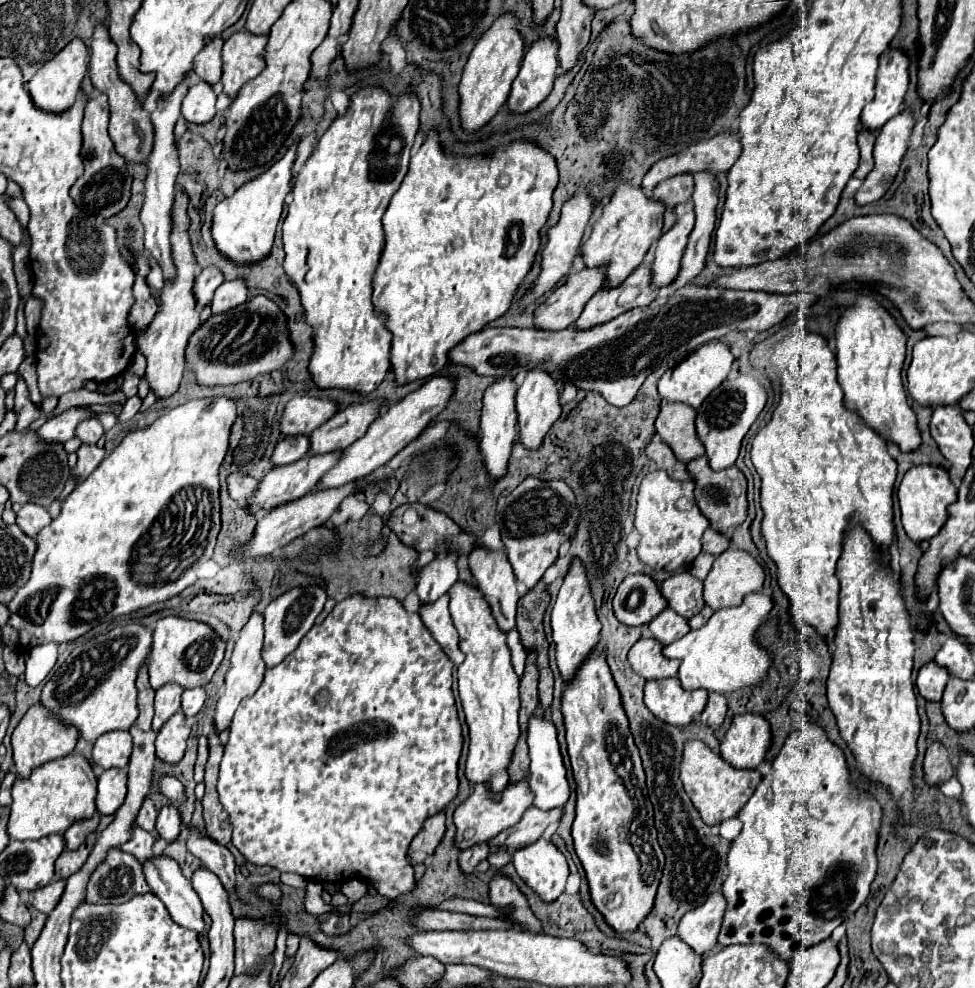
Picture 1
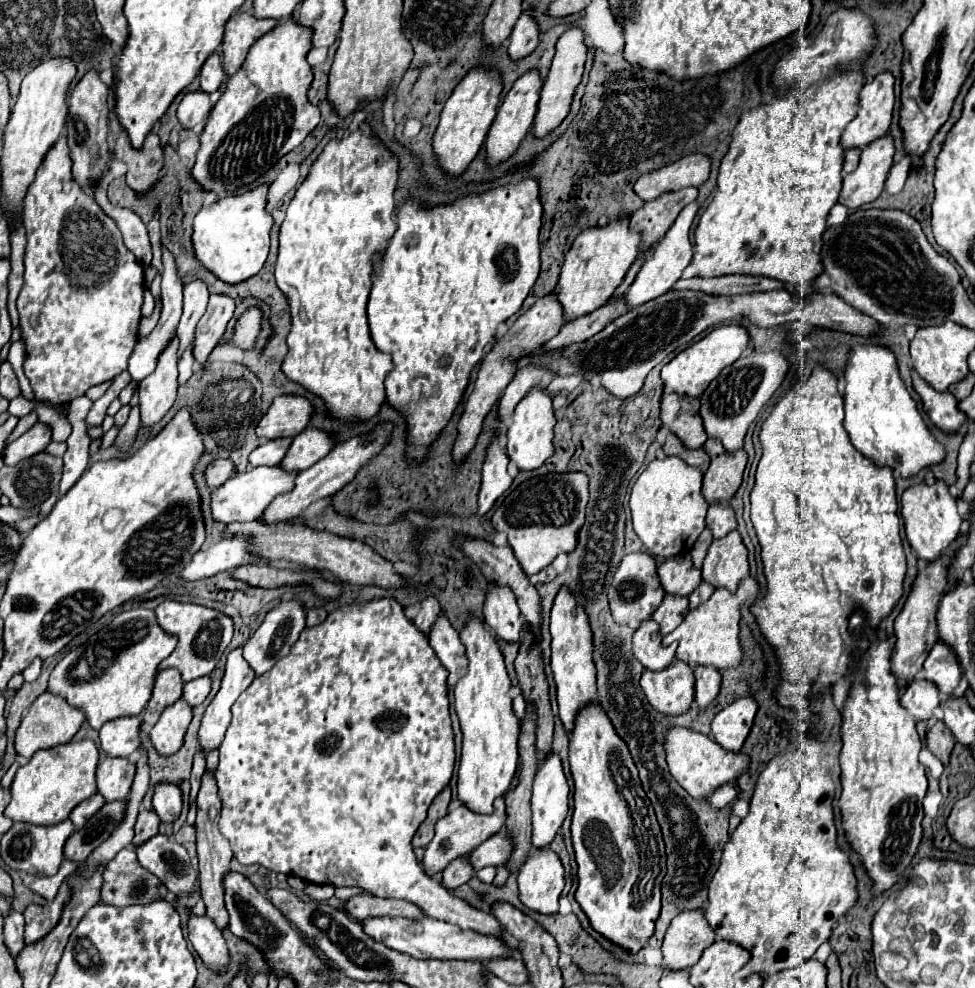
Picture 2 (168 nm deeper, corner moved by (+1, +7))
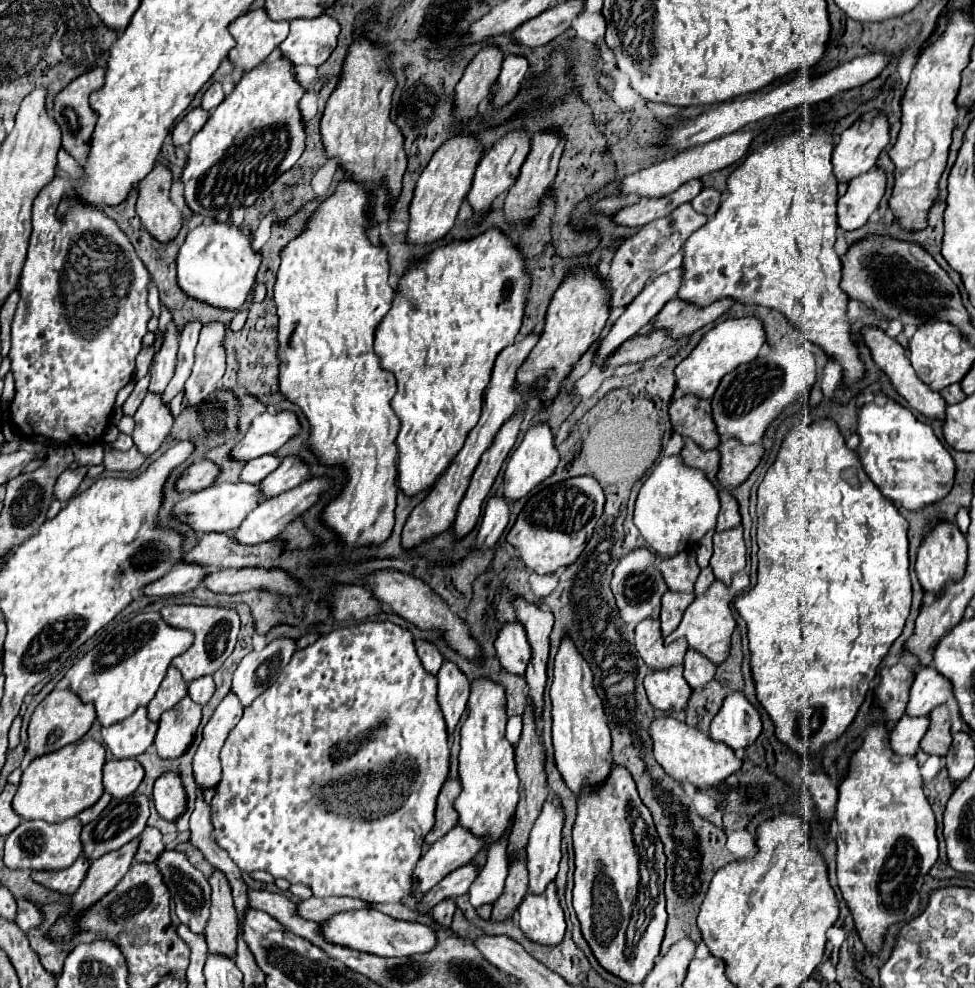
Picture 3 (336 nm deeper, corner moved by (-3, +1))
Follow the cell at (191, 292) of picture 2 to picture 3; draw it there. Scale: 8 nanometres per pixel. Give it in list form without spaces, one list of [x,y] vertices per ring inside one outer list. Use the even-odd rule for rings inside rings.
[[[191,322],[191,324],[187,324],[185,330],[181,332],[179,352],[177,352],[177,366],[175,366],[175,374],[173,374],[171,382],[167,384],[167,390],[165,390],[163,396],[161,396],[163,404],[169,404],[169,402],[173,400],[173,396],[177,396],[177,394],[183,390],[183,384],[185,384],[187,378],[191,376],[199,330],[201,330],[201,324],[199,324],[199,322]]]

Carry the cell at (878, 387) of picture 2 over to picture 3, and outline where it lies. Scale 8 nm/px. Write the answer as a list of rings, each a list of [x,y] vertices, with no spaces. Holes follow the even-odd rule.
[[[889,400],[883,408],[865,404],[859,412],[857,432],[861,444],[857,454],[867,476],[875,482],[875,486],[879,486],[885,498],[901,502],[901,506],[909,512],[917,512],[949,494],[955,478],[955,462],[947,448],[937,440],[931,426],[919,422],[911,410],[893,400]]]

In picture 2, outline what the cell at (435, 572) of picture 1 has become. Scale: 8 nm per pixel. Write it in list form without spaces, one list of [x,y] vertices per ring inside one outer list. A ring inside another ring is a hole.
[[[427,596],[427,598],[421,602],[419,614],[417,614],[417,618],[415,618],[415,626],[417,626],[419,630],[423,630],[425,634],[429,634],[429,628],[431,628],[431,624],[435,622],[439,610],[441,610],[441,606],[439,606],[439,602],[435,600],[435,596]]]

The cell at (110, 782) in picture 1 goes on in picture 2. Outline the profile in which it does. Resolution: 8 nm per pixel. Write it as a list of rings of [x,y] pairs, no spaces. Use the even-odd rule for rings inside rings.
[[[105,758],[97,766],[97,792],[109,800],[125,800],[135,776],[135,764],[129,758]]]

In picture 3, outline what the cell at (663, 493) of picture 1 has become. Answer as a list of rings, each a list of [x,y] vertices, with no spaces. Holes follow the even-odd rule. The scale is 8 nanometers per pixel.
[[[665,456],[665,458],[661,458],[661,462],[651,472],[651,476],[641,486],[641,492],[639,492],[637,502],[635,502],[635,526],[639,528],[641,536],[649,542],[649,546],[663,558],[675,556],[675,554],[679,554],[683,550],[695,548],[697,542],[705,536],[705,532],[715,528],[717,514],[719,514],[717,488],[707,480],[703,470],[691,470],[691,466],[687,466],[681,456]]]

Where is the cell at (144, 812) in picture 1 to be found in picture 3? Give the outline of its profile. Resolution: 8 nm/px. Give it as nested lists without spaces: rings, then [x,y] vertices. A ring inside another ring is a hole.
[[[147,826],[141,834],[141,844],[135,854],[135,860],[137,862],[155,862],[163,850],[165,850],[165,844],[161,840],[161,832],[157,828]]]

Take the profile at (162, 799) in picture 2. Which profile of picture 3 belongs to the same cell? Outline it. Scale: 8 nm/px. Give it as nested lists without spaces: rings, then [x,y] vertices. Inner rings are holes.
[[[167,772],[157,778],[155,788],[153,788],[153,804],[155,804],[157,812],[165,820],[171,820],[171,822],[175,822],[185,812],[187,794],[185,794],[183,784],[177,774]]]

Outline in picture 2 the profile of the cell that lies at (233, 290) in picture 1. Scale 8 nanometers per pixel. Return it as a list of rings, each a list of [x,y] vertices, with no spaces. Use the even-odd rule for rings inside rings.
[[[211,294],[207,312],[197,324],[195,330],[195,342],[193,342],[193,354],[199,364],[203,364],[209,356],[209,352],[219,344],[227,330],[227,322],[233,318],[235,312],[235,300],[231,296],[223,294]]]

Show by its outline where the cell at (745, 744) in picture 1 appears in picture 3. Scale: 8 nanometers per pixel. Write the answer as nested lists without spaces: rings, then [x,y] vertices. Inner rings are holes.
[[[733,692],[725,696],[721,710],[711,720],[709,736],[717,742],[725,742],[729,748],[747,748],[761,734],[761,720],[755,706],[741,694]]]

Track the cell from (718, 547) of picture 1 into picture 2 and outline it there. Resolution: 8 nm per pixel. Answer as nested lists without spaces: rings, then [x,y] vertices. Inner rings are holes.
[[[713,504],[713,506],[709,506],[705,522],[707,522],[707,528],[711,530],[713,538],[723,538],[731,530],[737,528],[735,512],[733,512],[733,508],[729,504]]]

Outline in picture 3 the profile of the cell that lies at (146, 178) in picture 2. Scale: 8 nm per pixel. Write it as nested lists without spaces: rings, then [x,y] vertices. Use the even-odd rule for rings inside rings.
[[[157,164],[139,182],[137,214],[147,228],[147,232],[159,242],[171,242],[183,226],[181,210],[169,198],[171,172],[169,168]]]

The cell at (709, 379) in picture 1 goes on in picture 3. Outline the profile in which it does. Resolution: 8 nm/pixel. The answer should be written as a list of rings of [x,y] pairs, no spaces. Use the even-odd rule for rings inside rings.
[[[753,316],[733,318],[733,320],[725,320],[725,322],[717,324],[699,340],[699,344],[691,350],[691,354],[675,368],[677,386],[685,394],[695,394],[699,398],[711,398],[715,394],[721,378],[725,374],[729,374],[731,370],[735,370],[739,364],[751,362],[757,356],[763,342],[765,342],[763,324]]]

